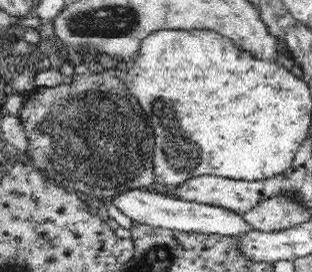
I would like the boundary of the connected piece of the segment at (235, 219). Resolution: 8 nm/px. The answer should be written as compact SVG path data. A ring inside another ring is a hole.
M134 190L123 193L113 202L116 207L130 216L132 221L146 223L150 226L181 230L182 232L198 232L200 234L220 234L222 236L244 237L255 230L255 227L239 212L228 210L220 206L185 202L172 196L160 194L152 190Z

